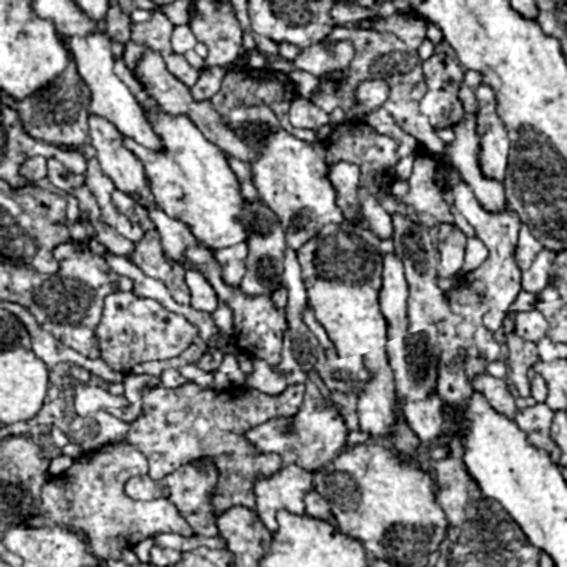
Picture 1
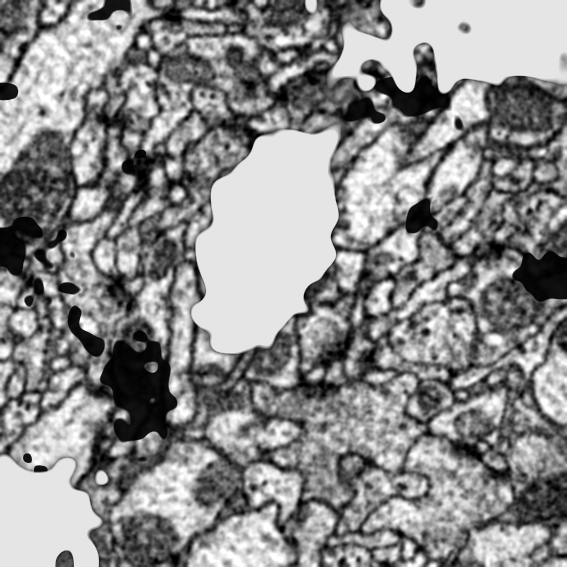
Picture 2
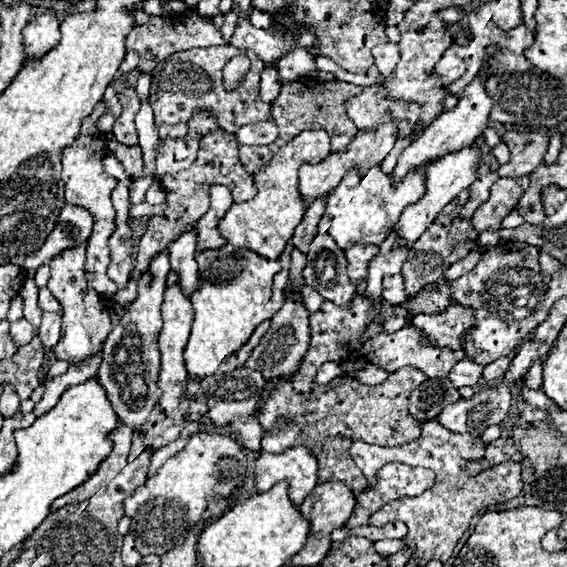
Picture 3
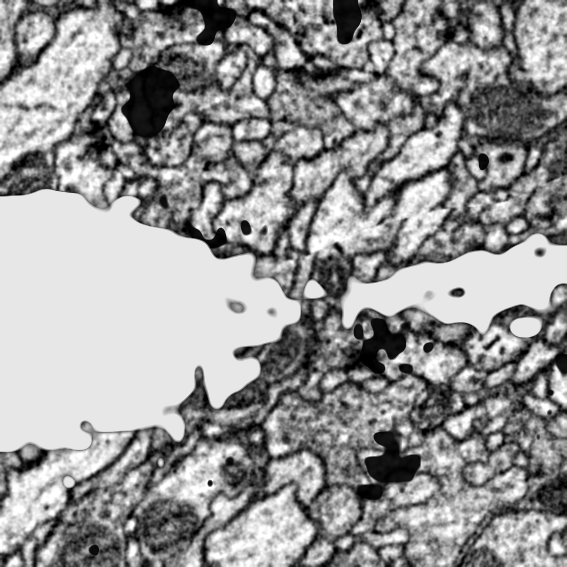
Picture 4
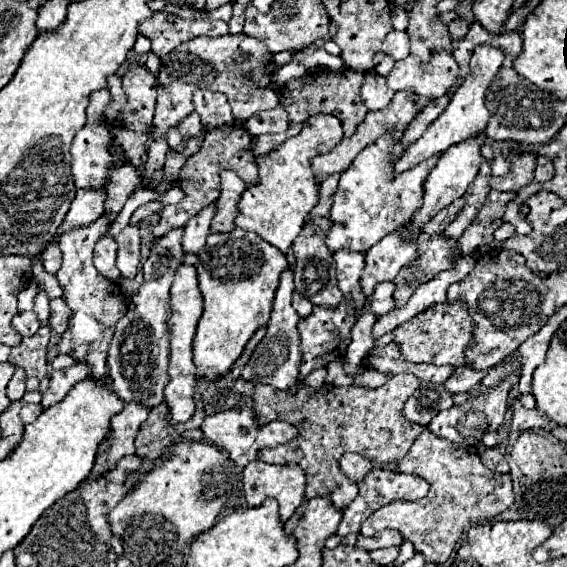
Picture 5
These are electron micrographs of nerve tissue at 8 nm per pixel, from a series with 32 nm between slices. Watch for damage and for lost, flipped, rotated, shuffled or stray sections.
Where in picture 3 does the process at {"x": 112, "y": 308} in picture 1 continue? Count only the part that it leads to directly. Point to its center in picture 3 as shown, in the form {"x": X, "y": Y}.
{"x": 447, "y": 330}

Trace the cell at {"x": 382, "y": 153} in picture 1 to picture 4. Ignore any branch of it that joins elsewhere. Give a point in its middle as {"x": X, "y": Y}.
{"x": 179, "y": 191}

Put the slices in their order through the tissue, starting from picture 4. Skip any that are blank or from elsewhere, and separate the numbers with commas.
4, 3, 5, 2, 1

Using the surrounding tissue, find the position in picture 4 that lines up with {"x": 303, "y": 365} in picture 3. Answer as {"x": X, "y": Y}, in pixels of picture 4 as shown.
{"x": 308, "y": 370}

